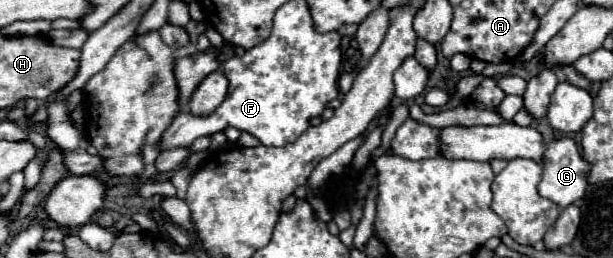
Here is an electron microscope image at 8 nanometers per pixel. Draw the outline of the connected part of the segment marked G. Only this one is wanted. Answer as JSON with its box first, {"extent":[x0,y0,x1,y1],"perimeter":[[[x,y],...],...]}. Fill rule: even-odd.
{"extent":[539,138,591,208],"perimeter":[[[557,138],[545,144],[545,154],[543,154],[543,178],[539,182],[539,194],[543,198],[553,200],[559,208],[565,208],[579,198],[583,198],[585,188],[587,188],[587,178],[591,172],[591,164],[581,156],[579,146],[573,138]]]}

